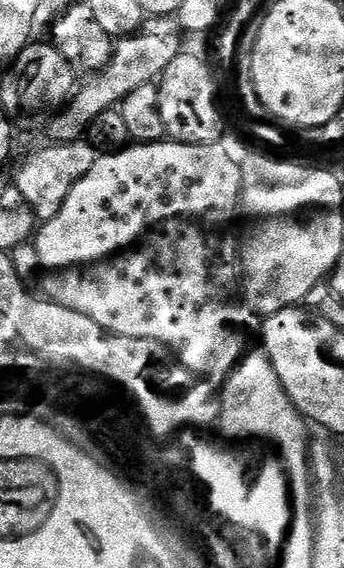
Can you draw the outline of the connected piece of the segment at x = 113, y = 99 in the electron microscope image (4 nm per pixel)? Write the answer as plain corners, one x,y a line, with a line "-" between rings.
155,16
146,19
137,33
118,39
115,51
107,66
101,72
92,73
85,85
74,91
71,99
56,113
57,116
49,124
48,139
55,144
70,144
82,139
88,133
91,122
99,118
99,114
112,112
122,100
131,94
131,90
139,90
139,86
147,86
160,81
167,66
182,55
181,36
183,29
172,16

